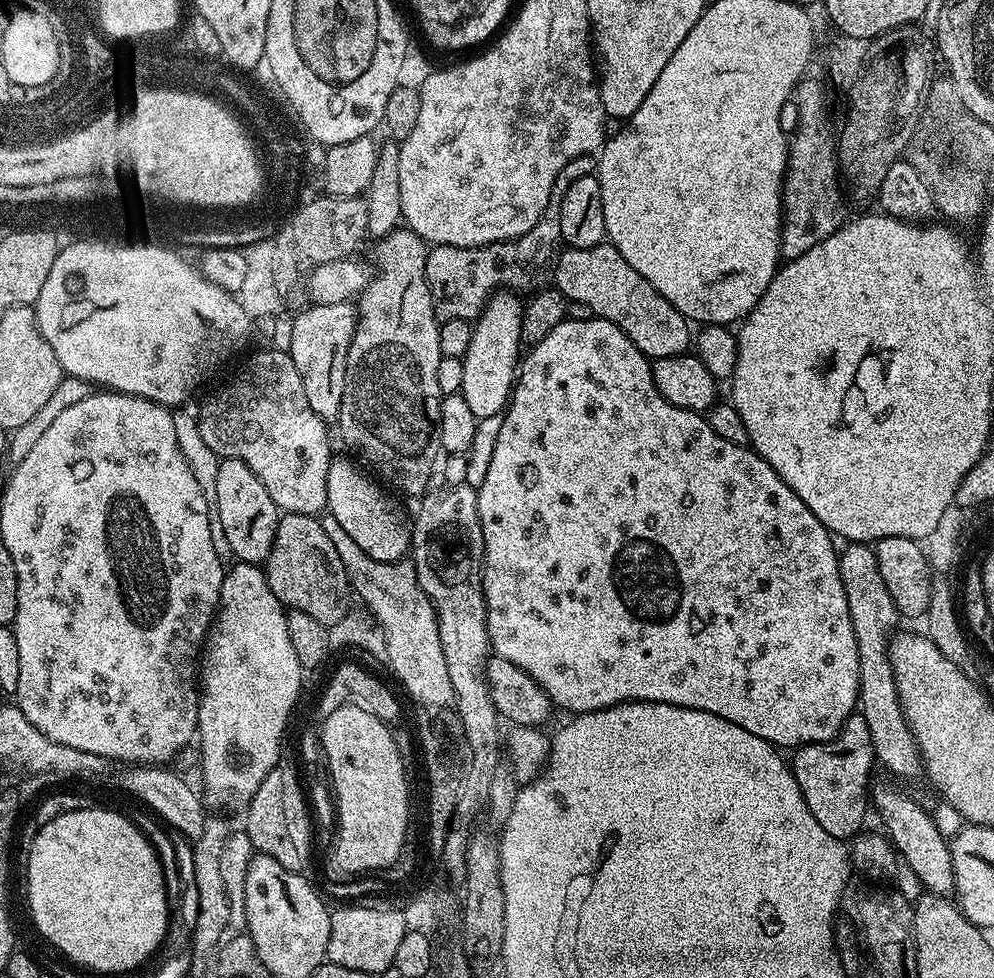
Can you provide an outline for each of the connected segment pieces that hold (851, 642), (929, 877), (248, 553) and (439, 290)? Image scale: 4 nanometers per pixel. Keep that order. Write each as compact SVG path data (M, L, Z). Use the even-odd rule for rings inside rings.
M565 318L546 338L542 338L527 349L526 355L522 360L522 367L518 372L518 379L513 387L510 403L503 413L504 421L502 428L498 432L497 442L494 443L493 457L490 458L490 466L487 467L486 478L482 484L476 488L478 498L478 518L482 522L482 538L484 539L484 601L486 602L486 614L488 615L488 642L491 651L497 656L506 658L506 662L514 662L546 694L552 699L553 705L557 709L565 708L568 714L579 714L582 712L593 712L609 708L615 704L626 704L630 700L653 700L663 704L673 704L683 708L693 708L694 710L706 710L710 714L718 714L718 718L726 718L742 730L750 730L750 734L758 734L766 742L776 745L777 749L795 750L802 744L817 744L832 740L840 733L840 727L848 721L848 717L857 711L860 699L860 658L858 656L858 638L854 634L854 622L850 618L850 606L846 602L846 590L842 586L840 577L840 558L834 537L818 518L782 482L780 475L764 461L759 454L751 447L743 448L734 442L726 442L726 438L714 434L710 430L707 419L699 412L691 412L685 408L674 406L662 398L662 394L654 386L652 377L652 361L614 326L614 322L606 322L599 318L587 318L588 320L572 320Z
M878 784L871 789L870 804L875 815L876 812L880 815L880 820L884 823L883 831L899 852L903 863L918 876L924 890L945 897L955 893L952 850L949 841L939 833L933 815L898 789L891 788L888 784Z
M224 458L218 466L215 493L214 516L222 522L222 531L230 542L235 559L242 564L263 565L272 553L274 534L282 515L266 486L258 482L258 474L254 474L246 462Z
M579 156L574 162L566 162L554 178L554 190L548 203L547 215L529 232L513 240L499 240L477 248L463 248L449 244L437 244L427 249L424 257L424 277L432 295L432 305L437 321L464 319L475 321L497 290L511 290L517 294L535 294L553 283L556 263L565 247L560 229L560 207L566 190L578 178L586 178L597 171L598 164L592 156Z

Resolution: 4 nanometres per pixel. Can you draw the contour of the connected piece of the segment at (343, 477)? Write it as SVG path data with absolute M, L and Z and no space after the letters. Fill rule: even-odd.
M337 455L330 462L330 470L326 474L327 511L332 513L334 518L338 520L339 525L342 526L342 529L350 534L354 542L356 542L370 558L377 559L378 562L384 563L403 561L405 557L409 555L412 547L412 530L409 517L404 517L403 510L379 488L381 485L377 483L355 459L352 460L347 460L346 457Z

